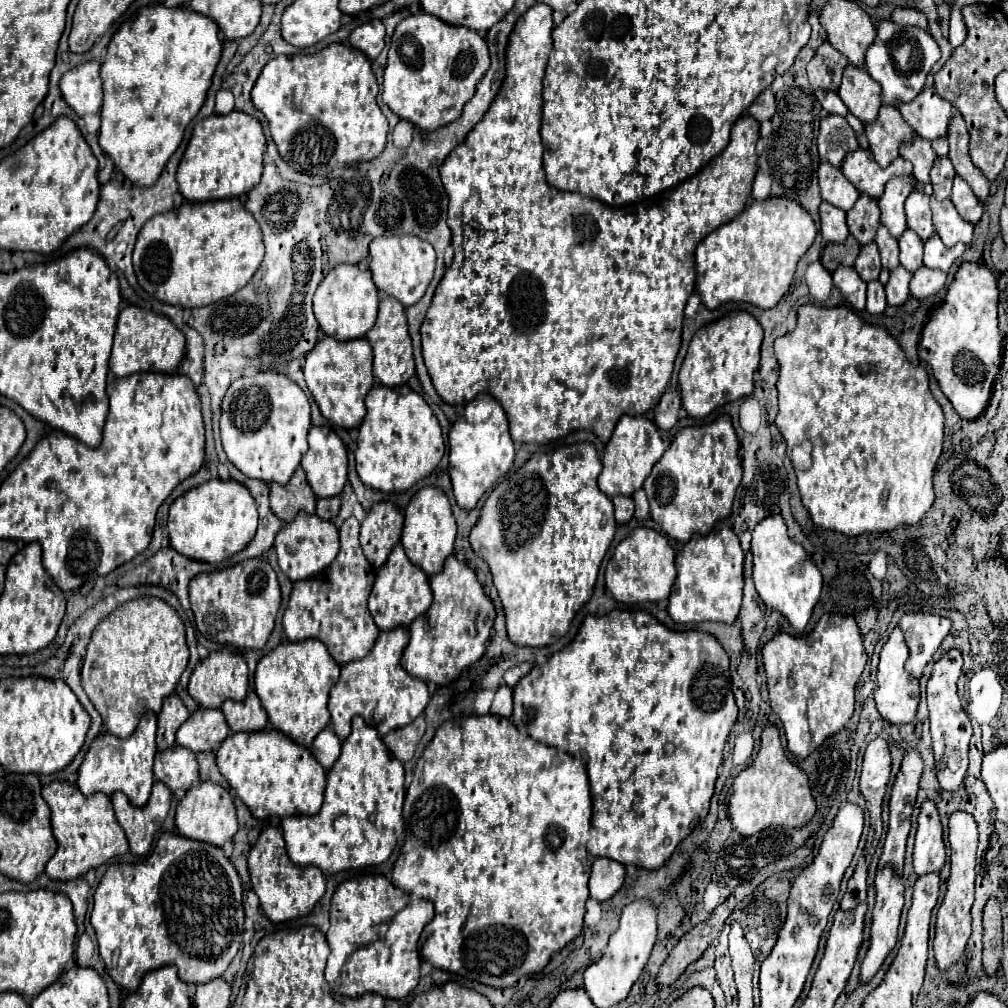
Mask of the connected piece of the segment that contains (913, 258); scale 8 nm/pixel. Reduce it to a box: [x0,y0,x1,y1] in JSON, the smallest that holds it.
[900,229,922,271]

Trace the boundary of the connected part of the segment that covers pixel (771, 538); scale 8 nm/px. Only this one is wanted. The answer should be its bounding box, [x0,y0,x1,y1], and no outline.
[752,513,822,633]

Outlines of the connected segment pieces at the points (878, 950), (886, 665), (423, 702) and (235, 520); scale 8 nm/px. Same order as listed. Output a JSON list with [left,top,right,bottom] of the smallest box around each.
[[860,865,904,983],[876,627,920,725],[330,627,430,739],[168,479,258,563]]

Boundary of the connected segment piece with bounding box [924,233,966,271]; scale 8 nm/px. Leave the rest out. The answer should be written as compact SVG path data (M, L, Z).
M932 233L932 237L928 241L924 241L924 265L932 267L932 269L942 269L948 271L950 265L962 255L962 251L966 249L966 245L954 245L954 247L946 247L938 233Z

